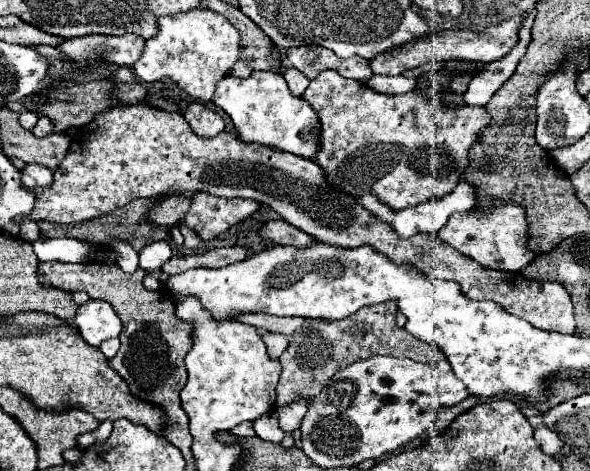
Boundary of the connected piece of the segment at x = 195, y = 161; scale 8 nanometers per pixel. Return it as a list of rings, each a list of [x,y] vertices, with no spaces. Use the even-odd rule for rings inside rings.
[[[118,105],[100,113],[92,123],[76,131],[66,159],[54,171],[54,183],[32,191],[38,195],[38,203],[28,217],[20,217],[16,223],[22,219],[82,223],[110,213],[136,197],[186,191],[256,199],[316,241],[348,249],[370,245],[398,265],[406,263],[428,277],[458,281],[468,299],[496,301],[508,313],[526,319],[538,329],[574,333],[572,301],[564,285],[554,281],[532,281],[520,273],[480,267],[470,257],[454,251],[446,241],[440,241],[430,233],[398,239],[386,223],[370,215],[354,197],[330,189],[324,171],[314,161],[280,153],[266,145],[248,145],[230,131],[222,131],[214,139],[202,139],[192,133],[192,127],[180,113],[168,113],[148,105]]]

